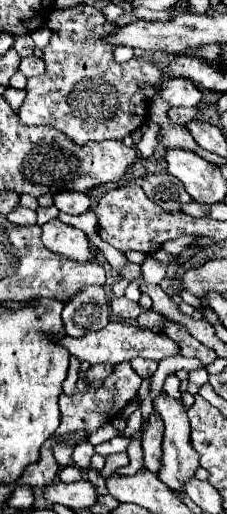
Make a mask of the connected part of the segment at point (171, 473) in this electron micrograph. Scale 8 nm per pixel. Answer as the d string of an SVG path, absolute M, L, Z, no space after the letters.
M161 393L155 399L155 411L161 413L163 423L165 423L165 437L163 437L163 463L159 469L159 479L167 485L173 487L177 491L183 491L183 481L187 481L189 477L195 475L195 469L199 467L199 455L195 455L195 449L191 447L191 439L189 439L189 419L187 413L183 409L183 401L171 399L167 393Z

